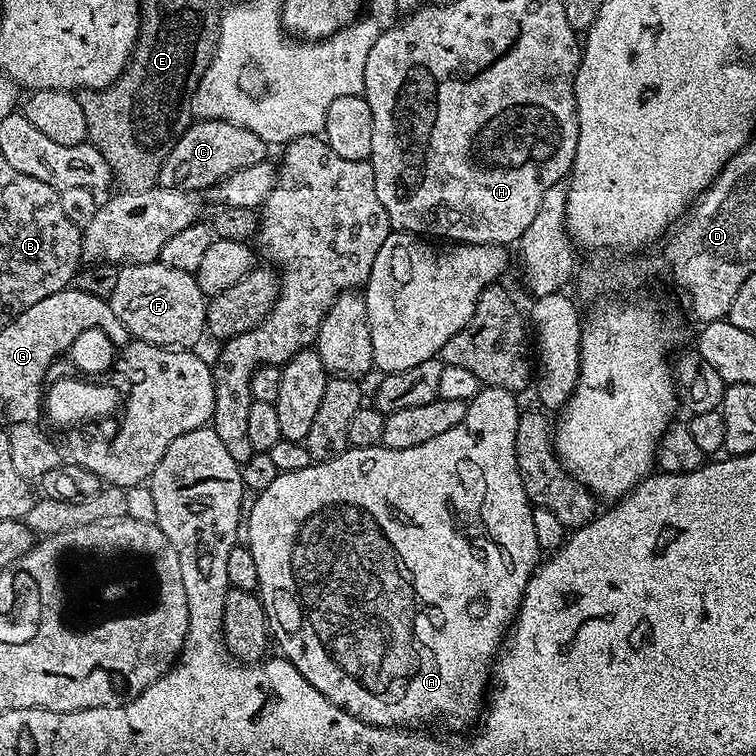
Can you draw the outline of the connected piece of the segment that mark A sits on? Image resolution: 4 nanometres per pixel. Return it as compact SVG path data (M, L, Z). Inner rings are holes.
M481 387L481 390L473 400L468 401L466 418L454 426L454 430L446 430L446 434L438 434L438 438L430 438L430 442L422 442L422 446L410 446L410 450L394 450L377 446L374 448L354 448L349 447L348 451L333 456L330 460L319 462L308 462L305 468L300 468L297 472L281 471L278 478L266 490L262 490L253 500L252 509L246 512L246 532L248 528L248 539L246 545L254 556L254 562L258 568L258 595L264 604L264 612L268 615L268 626L271 639L280 647L279 655L288 660L318 690L318 694L326 694L334 706L345 708L355 720L361 720L367 724L373 724L379 728L406 728L413 726L428 726L436 719L445 720L449 724L449 729L464 730L467 724L475 725L481 719L482 709L486 704L486 693L490 688L490 669L494 664L494 657L501 651L506 639L506 633L513 627L517 612L520 611L520 604L524 600L524 591L530 582L532 573L536 571L542 560L542 553L538 546L538 537L534 534L534 518L532 517L533 504L529 502L526 490L522 486L522 474L518 470L518 458L516 457L516 431L518 430L518 418L522 411L521 405L516 405L517 397L508 392L505 388Z

